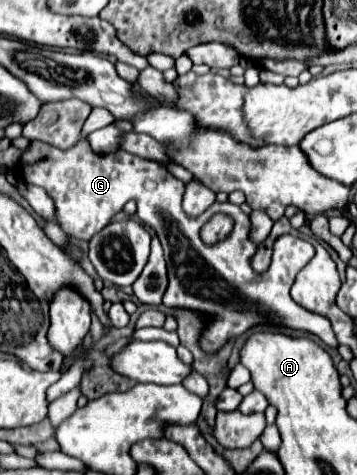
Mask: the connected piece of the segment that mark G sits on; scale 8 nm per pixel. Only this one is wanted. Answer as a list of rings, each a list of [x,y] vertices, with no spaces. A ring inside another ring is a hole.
[[[34,141],[32,147],[24,151],[20,165],[26,183],[44,187],[52,197],[56,221],[62,231],[78,241],[90,241],[94,233],[98,233],[112,221],[116,213],[122,211],[124,203],[136,199],[138,219],[154,229],[164,247],[170,279],[164,305],[172,309],[198,311],[206,317],[206,327],[198,339],[198,345],[204,353],[218,353],[228,343],[228,339],[236,339],[256,325],[276,325],[294,331],[306,331],[320,337],[328,347],[338,347],[330,319],[302,309],[290,297],[290,287],[296,273],[314,257],[314,247],[308,241],[282,235],[274,245],[274,261],[270,269],[260,275],[250,265],[250,259],[256,253],[256,243],[250,239],[250,217],[238,205],[228,201],[214,203],[200,217],[188,217],[182,209],[182,181],[170,175],[156,161],[136,157],[122,149],[98,155],[86,141],[66,151]],[[218,211],[234,217],[236,225],[224,241],[208,247],[200,241],[198,233],[202,225]]]

